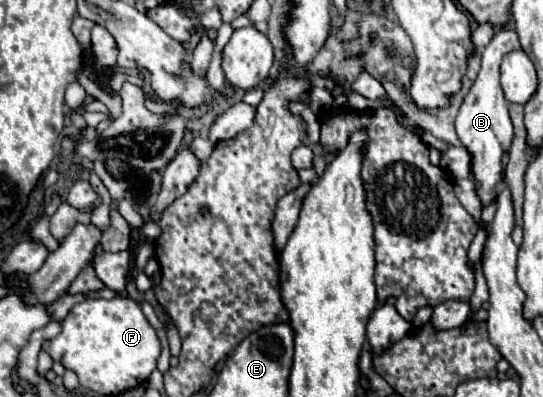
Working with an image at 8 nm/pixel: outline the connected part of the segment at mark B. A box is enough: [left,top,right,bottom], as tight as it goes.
[455,27,521,205]

